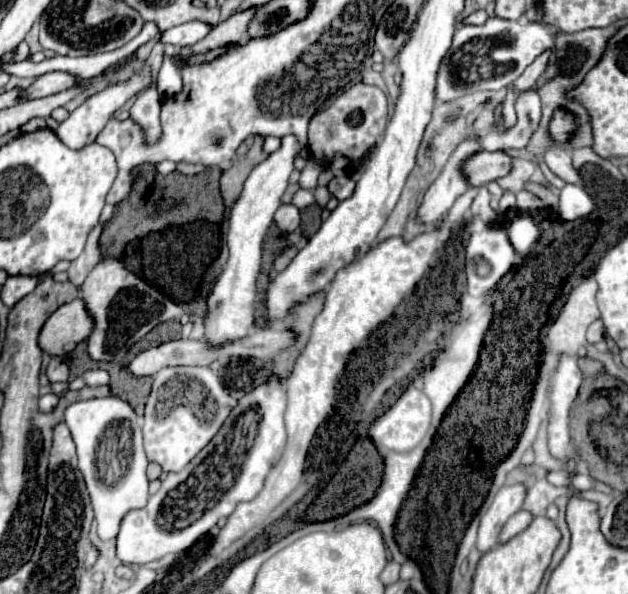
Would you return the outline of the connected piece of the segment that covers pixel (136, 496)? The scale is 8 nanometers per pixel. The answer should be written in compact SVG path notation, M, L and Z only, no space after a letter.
M108 396L70 404L64 412L64 422L70 428L78 448L78 468L84 474L84 482L92 498L98 536L102 540L112 540L118 536L122 518L130 510L142 508L148 502L148 458L142 448L142 430L138 426L138 418L130 404L118 396Z

